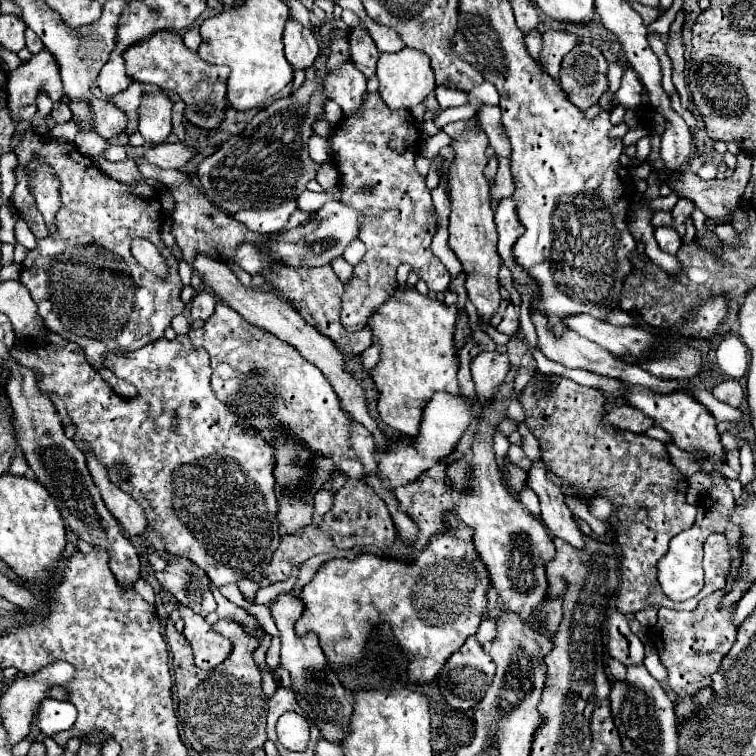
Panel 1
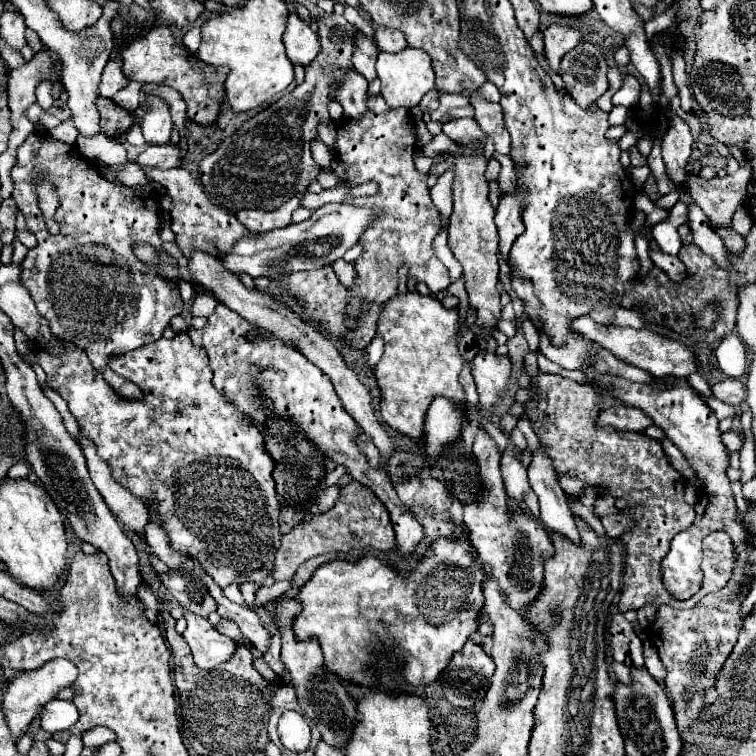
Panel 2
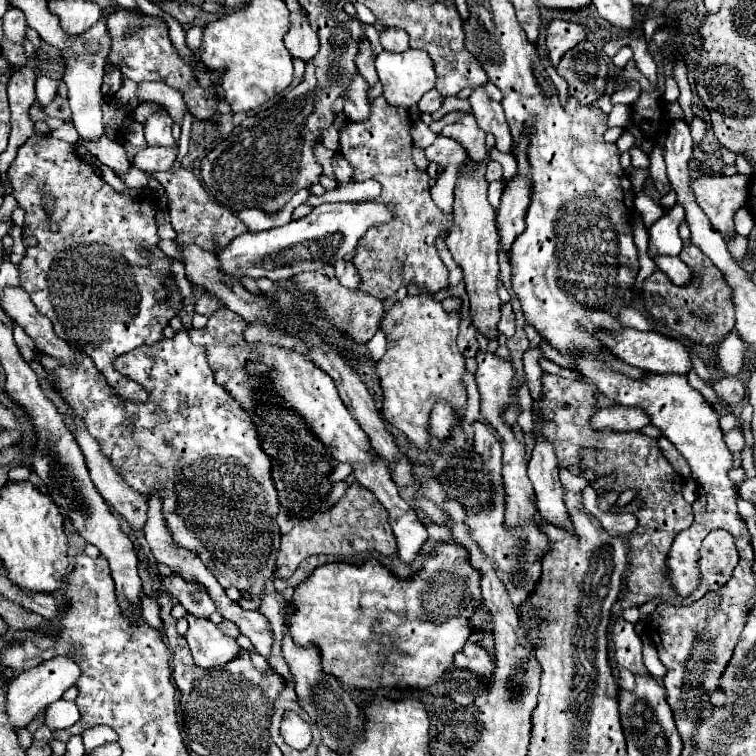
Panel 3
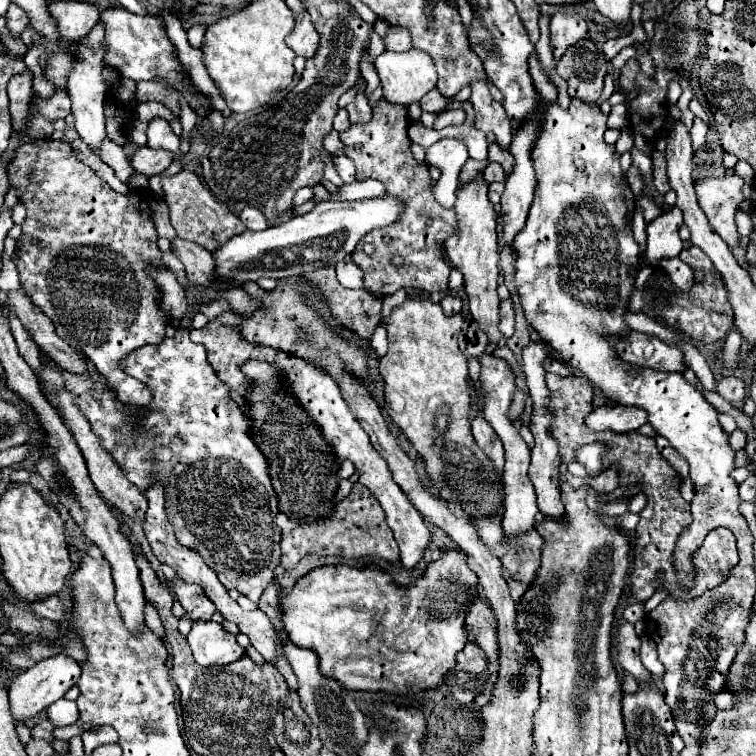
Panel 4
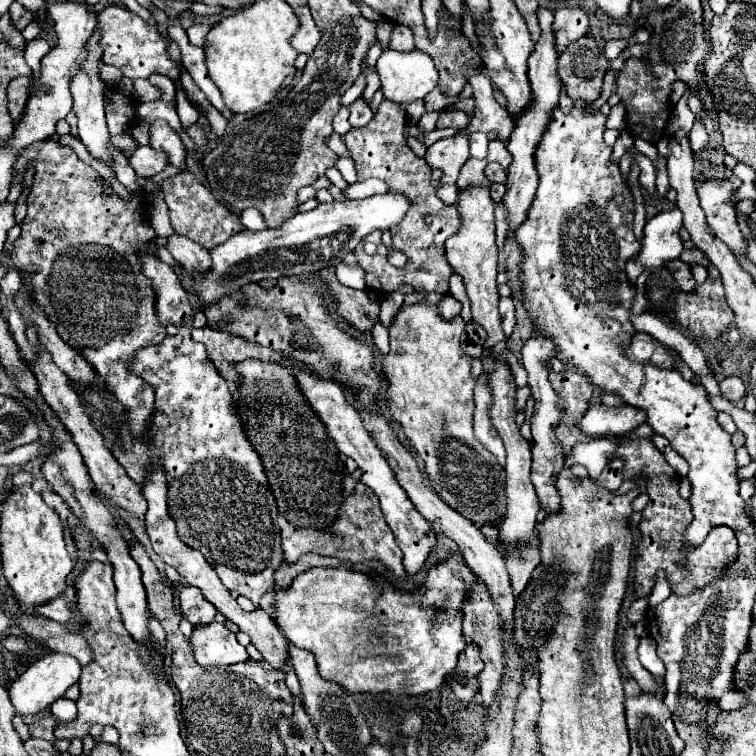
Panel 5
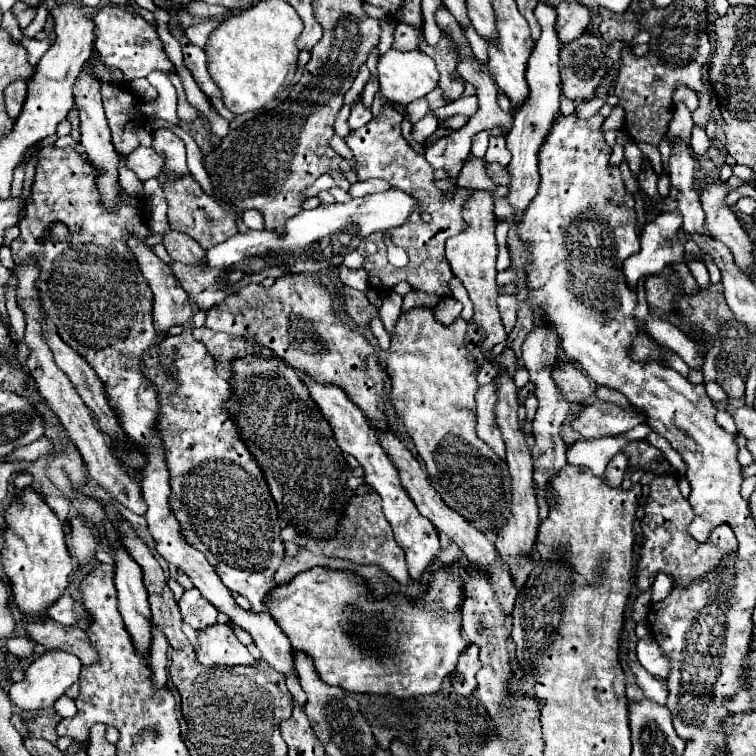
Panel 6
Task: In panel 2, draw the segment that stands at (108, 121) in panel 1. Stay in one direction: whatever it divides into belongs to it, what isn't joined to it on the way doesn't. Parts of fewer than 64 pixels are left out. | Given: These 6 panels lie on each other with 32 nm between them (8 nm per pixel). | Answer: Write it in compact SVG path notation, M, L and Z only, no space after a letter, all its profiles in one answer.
M100 98L96 104L100 108L101 133L112 138L112 136L128 132L130 124L132 124L132 116L128 110L124 110L110 98Z

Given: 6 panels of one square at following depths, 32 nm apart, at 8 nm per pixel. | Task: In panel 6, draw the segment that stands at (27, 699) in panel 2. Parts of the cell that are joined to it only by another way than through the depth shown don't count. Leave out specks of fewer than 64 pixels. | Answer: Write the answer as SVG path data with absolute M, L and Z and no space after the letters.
M46 650L26 668L26 678L10 686L10 698L22 710L48 708L78 680L80 668L82 668L82 662L78 656L64 650Z

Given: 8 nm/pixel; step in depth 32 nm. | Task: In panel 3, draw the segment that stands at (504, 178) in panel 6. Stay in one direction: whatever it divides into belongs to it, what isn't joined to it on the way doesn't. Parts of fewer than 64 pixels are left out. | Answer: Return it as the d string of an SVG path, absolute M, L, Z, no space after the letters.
M491 160L488 162L485 178L488 183L502 180L502 168L500 168L500 164L498 162Z

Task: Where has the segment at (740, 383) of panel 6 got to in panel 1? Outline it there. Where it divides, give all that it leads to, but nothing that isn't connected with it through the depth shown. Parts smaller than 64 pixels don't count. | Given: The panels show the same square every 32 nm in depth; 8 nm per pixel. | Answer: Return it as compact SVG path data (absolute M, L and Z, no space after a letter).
M724 380L724 382L716 384L716 386L712 388L712 394L714 394L720 402L730 404L730 406L734 406L734 408L738 408L738 406L742 404L742 400L744 400L744 388L740 386L738 380Z

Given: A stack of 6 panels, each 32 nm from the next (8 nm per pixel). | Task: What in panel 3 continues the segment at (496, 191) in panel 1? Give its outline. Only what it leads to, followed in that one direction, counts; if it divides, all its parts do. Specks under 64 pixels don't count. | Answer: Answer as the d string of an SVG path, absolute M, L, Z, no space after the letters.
M492 148L492 150L490 150L490 158L502 164L504 180L506 180L506 178L512 178L512 174L516 174L516 158L514 158L510 152L508 152L508 154L504 154L504 152L500 152L500 150Z

